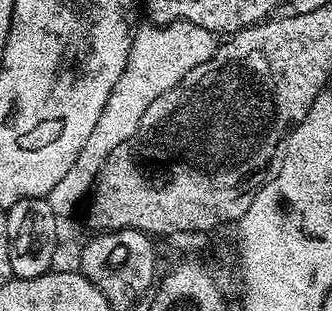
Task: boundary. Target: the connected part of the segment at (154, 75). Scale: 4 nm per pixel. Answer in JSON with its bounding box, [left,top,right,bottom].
[47,20,219,213]

